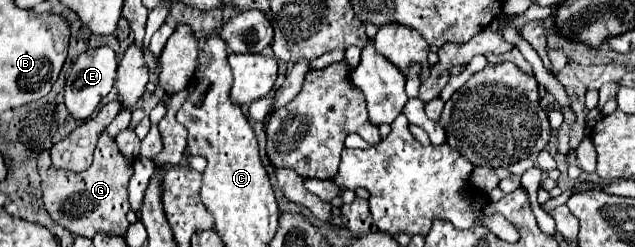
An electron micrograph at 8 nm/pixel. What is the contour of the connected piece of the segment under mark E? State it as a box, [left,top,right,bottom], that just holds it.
[65,46,117,120]

